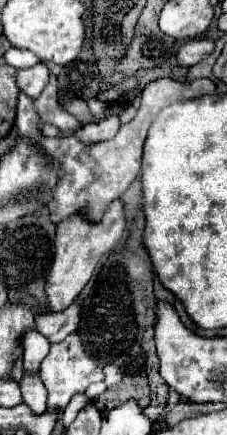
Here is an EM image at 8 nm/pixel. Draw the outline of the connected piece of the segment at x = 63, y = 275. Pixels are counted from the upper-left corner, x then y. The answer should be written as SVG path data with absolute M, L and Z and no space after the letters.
M76 212L58 224L56 256L54 256L54 264L48 272L48 282L46 282L46 294L48 294L48 304L50 304L52 312L62 312L76 300L76 296L88 284L98 260L118 246L120 238L124 234L124 228L126 228L124 216L120 216L118 220L114 218L112 222L110 220L90 222L82 212Z

